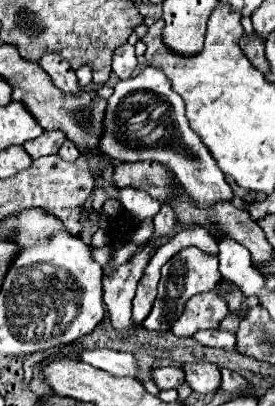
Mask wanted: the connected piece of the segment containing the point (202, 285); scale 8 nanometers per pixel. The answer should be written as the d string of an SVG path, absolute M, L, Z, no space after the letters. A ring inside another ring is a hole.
M185 247L183 251L179 251L177 255L173 255L163 265L157 299L153 303L151 313L143 321L145 329L149 329L149 331L165 331L165 329L169 329L171 323L181 315L181 311L183 311L183 307L185 307L185 303L187 303L189 297L193 297L195 293L201 293L201 291L215 289L215 285L219 281L221 281L221 275L219 275L219 257L217 255L209 255L205 251L199 251L199 247Z

